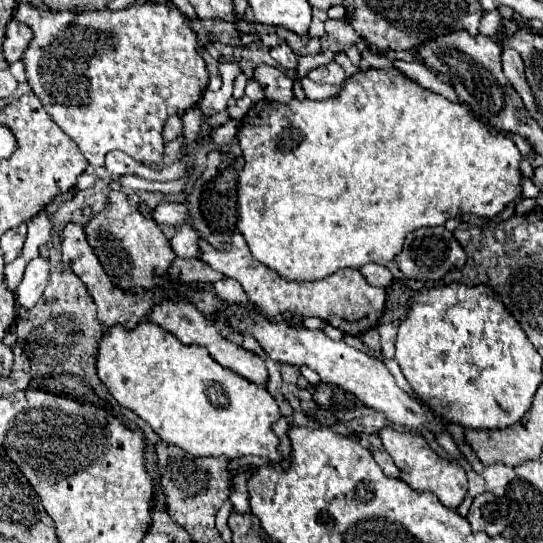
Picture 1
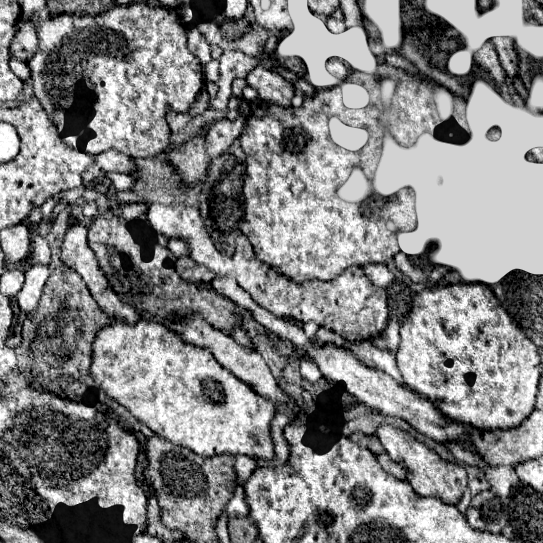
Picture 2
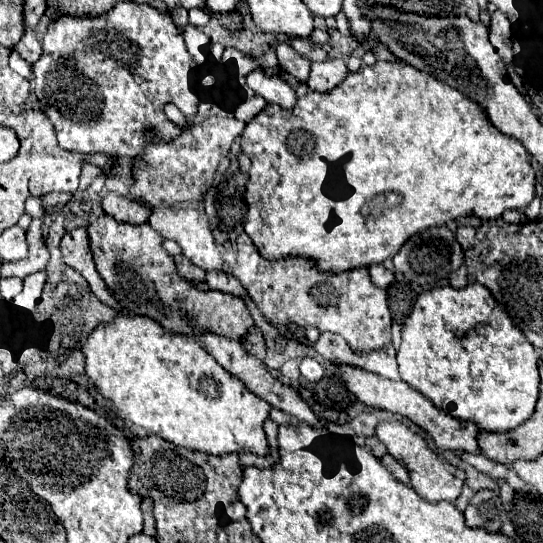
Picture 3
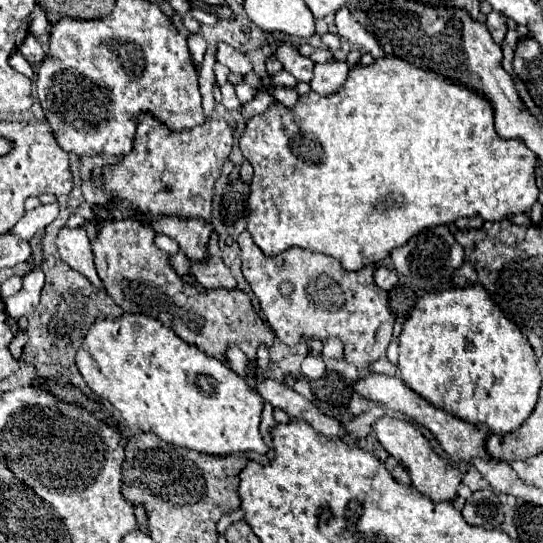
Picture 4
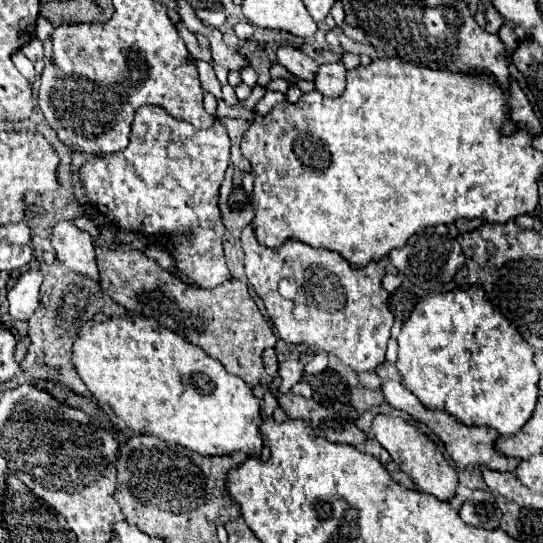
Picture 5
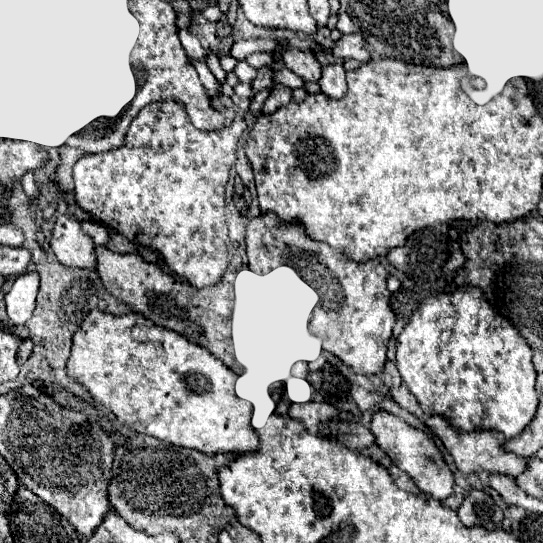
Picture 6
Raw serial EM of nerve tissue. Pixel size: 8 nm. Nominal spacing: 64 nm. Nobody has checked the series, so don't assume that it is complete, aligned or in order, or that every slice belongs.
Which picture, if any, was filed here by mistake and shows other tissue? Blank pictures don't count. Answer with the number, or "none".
none

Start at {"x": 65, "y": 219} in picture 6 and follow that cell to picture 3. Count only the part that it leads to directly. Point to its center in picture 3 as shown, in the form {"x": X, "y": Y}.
{"x": 75, "y": 247}

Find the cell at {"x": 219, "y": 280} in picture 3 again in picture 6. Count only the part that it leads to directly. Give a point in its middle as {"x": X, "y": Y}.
{"x": 165, "y": 190}

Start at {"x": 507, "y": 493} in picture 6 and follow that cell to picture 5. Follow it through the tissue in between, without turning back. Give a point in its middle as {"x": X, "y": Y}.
{"x": 506, "y": 484}

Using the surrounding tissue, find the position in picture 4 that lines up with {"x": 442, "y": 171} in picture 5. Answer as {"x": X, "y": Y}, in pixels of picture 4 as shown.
{"x": 442, "y": 171}

